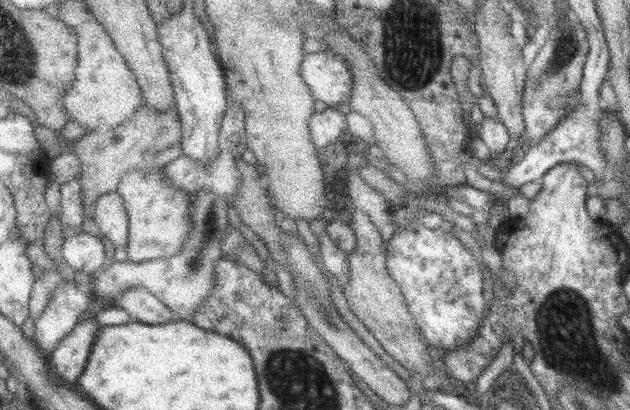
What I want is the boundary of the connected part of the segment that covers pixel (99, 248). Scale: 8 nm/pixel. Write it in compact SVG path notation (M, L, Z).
M85 232L67 239L64 254L74 269L90 275L107 268L112 261L106 256L106 244L102 238Z

